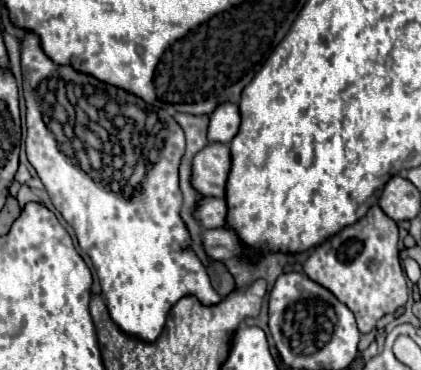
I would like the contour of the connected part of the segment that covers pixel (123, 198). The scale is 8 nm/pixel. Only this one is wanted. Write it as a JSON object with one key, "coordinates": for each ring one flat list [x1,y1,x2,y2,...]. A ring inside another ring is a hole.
{"coordinates":[[26,33,26,39,22,43,22,75,26,99,28,161,48,189,54,207,62,213,68,225,74,227,80,249,90,255,100,279,102,297,108,305,112,321,120,327,120,331,136,337,138,341,154,343,164,329,168,311,182,297,196,295,198,301,206,307,218,305,220,295,212,289,202,263,192,251,184,249,190,237,180,219,182,193,178,187,178,165,184,153,182,127,164,109,148,105,128,91,106,85,90,75,74,71,72,67,54,65,44,55,34,33],[62,125,72,127,62,133],[56,139,74,161,60,149]]}

